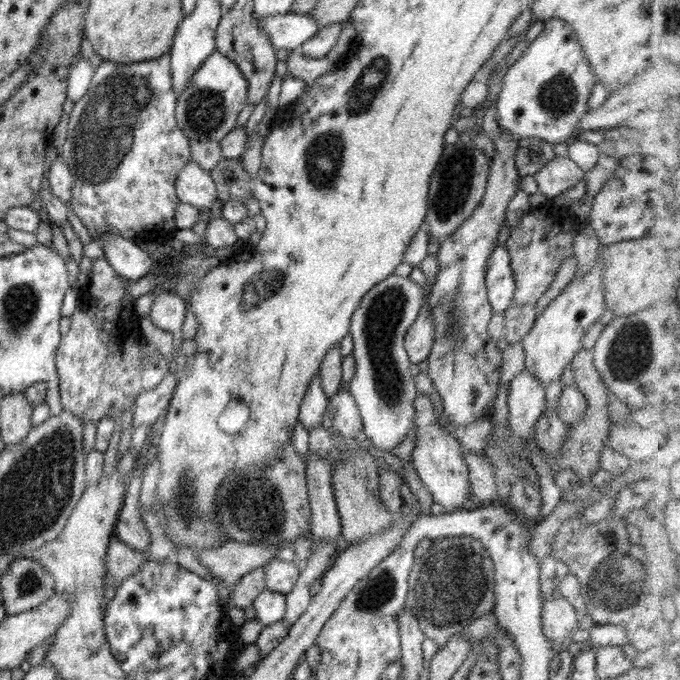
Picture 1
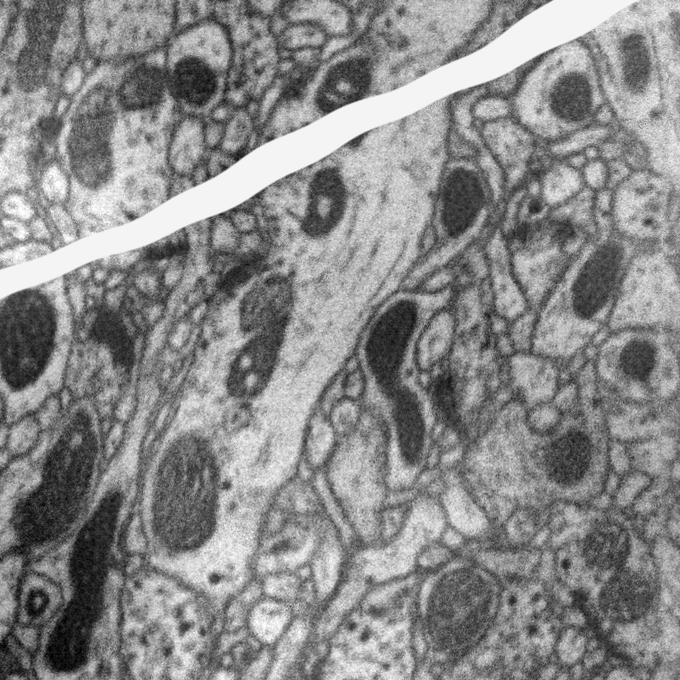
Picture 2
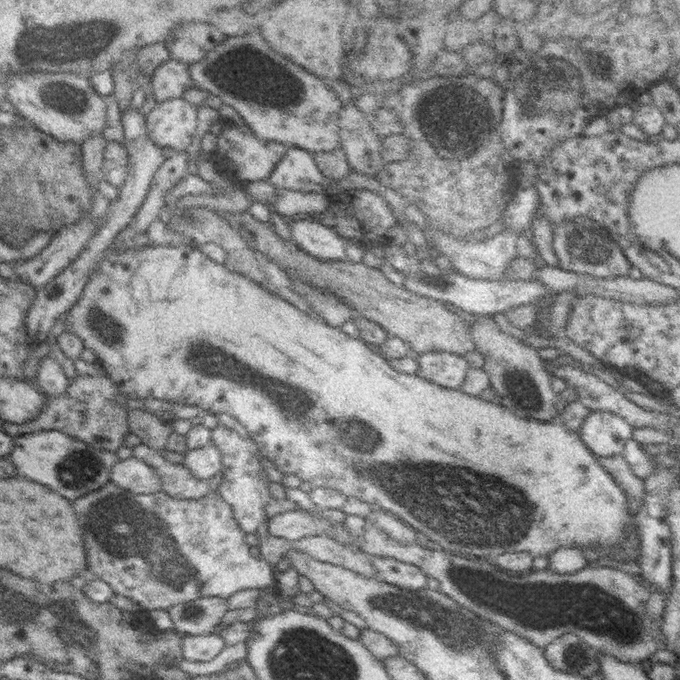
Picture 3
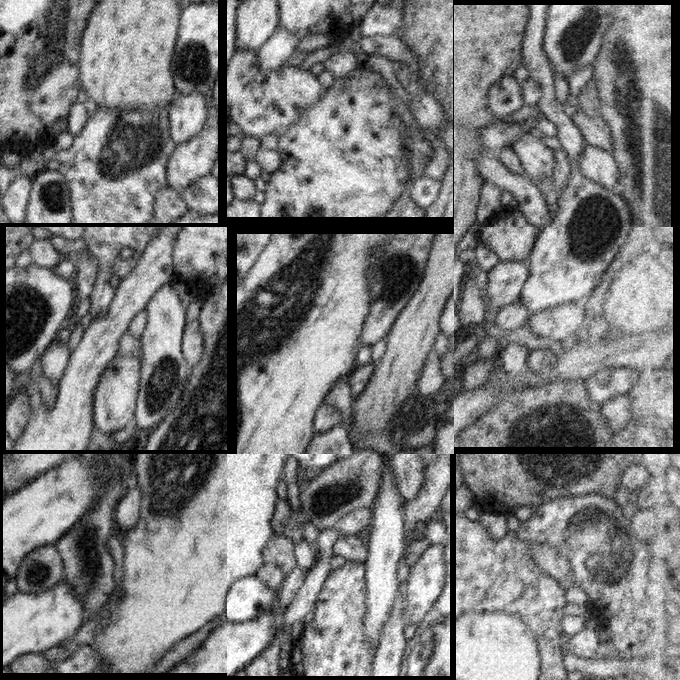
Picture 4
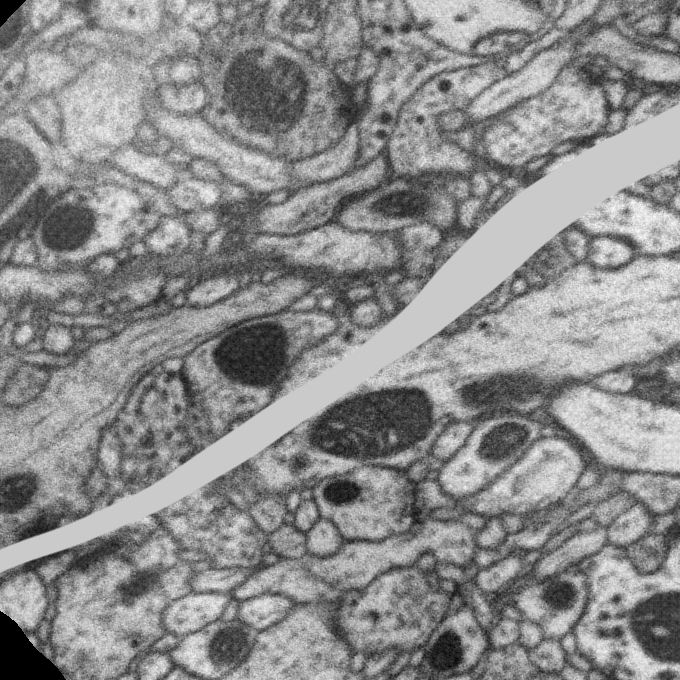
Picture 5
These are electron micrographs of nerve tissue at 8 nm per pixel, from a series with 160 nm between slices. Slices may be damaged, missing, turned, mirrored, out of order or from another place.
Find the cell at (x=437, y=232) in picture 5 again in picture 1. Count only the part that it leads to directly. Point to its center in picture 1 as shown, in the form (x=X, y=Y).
(x=312, y=412)

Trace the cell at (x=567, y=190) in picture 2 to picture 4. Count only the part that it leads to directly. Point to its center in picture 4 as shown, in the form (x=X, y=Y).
(x=538, y=162)

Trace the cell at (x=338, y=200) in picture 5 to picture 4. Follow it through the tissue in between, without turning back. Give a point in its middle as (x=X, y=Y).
(x=407, y=466)

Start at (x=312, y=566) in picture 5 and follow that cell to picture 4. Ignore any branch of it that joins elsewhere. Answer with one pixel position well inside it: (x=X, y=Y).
(x=55, y=436)

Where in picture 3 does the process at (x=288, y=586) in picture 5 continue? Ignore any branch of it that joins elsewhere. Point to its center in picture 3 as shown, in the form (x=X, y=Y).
(x=177, y=480)

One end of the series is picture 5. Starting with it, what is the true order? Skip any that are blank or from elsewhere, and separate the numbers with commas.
5, 4, 3, 2, 1

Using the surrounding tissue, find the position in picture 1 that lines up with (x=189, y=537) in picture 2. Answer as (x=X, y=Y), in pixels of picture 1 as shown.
(x=184, y=527)

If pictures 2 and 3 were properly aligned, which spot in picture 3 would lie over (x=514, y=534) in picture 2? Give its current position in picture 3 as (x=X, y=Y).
(x=524, y=180)

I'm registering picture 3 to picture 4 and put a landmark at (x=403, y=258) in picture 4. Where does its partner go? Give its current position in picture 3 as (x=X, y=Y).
(x=253, y=284)

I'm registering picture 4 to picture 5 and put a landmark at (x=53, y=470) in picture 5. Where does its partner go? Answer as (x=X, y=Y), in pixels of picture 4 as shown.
(x=431, y=29)

